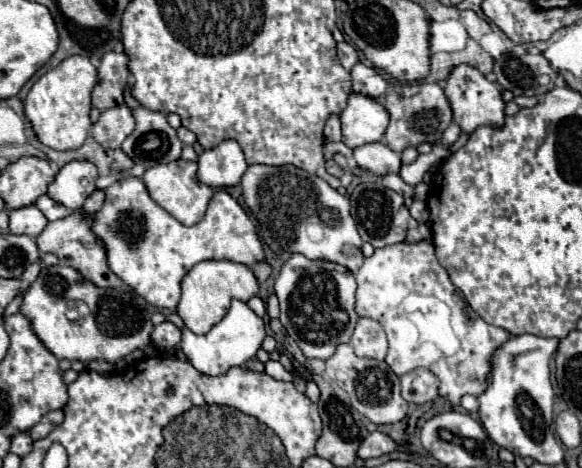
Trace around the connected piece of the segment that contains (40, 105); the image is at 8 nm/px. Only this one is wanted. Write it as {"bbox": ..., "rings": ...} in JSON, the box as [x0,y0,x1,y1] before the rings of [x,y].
{"bbox":[25,56,97,150],"rings":[[[69,56],[57,68],[45,72],[25,98],[25,114],[39,140],[53,150],[79,148],[91,128],[91,90],[97,84],[97,70],[89,58]]]}

